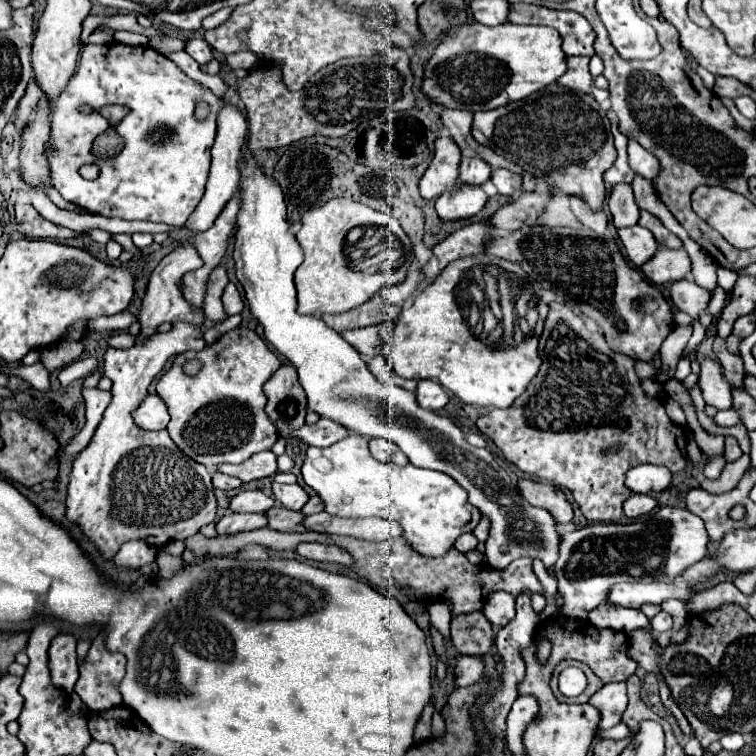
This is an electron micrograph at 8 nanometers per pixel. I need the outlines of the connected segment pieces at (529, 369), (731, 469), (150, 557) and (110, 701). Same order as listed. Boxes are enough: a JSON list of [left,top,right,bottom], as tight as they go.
[[388,258,542,409],[700,455,750,493],[114,541,158,569],[74,635,124,711]]

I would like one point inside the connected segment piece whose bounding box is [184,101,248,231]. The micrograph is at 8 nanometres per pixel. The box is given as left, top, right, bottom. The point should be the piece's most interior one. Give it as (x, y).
(232, 126)

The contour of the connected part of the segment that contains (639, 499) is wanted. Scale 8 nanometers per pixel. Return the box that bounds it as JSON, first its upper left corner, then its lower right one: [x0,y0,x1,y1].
[624,495,656,519]

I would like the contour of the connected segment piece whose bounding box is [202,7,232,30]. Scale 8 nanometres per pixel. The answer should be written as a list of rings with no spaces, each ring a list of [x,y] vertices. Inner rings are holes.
[[[224,7],[224,9],[220,9],[211,16],[205,18],[202,22],[202,27],[205,30],[214,29],[222,25],[222,23],[224,23],[224,21],[226,21],[230,15],[232,15],[232,9],[230,9],[230,7]]]

